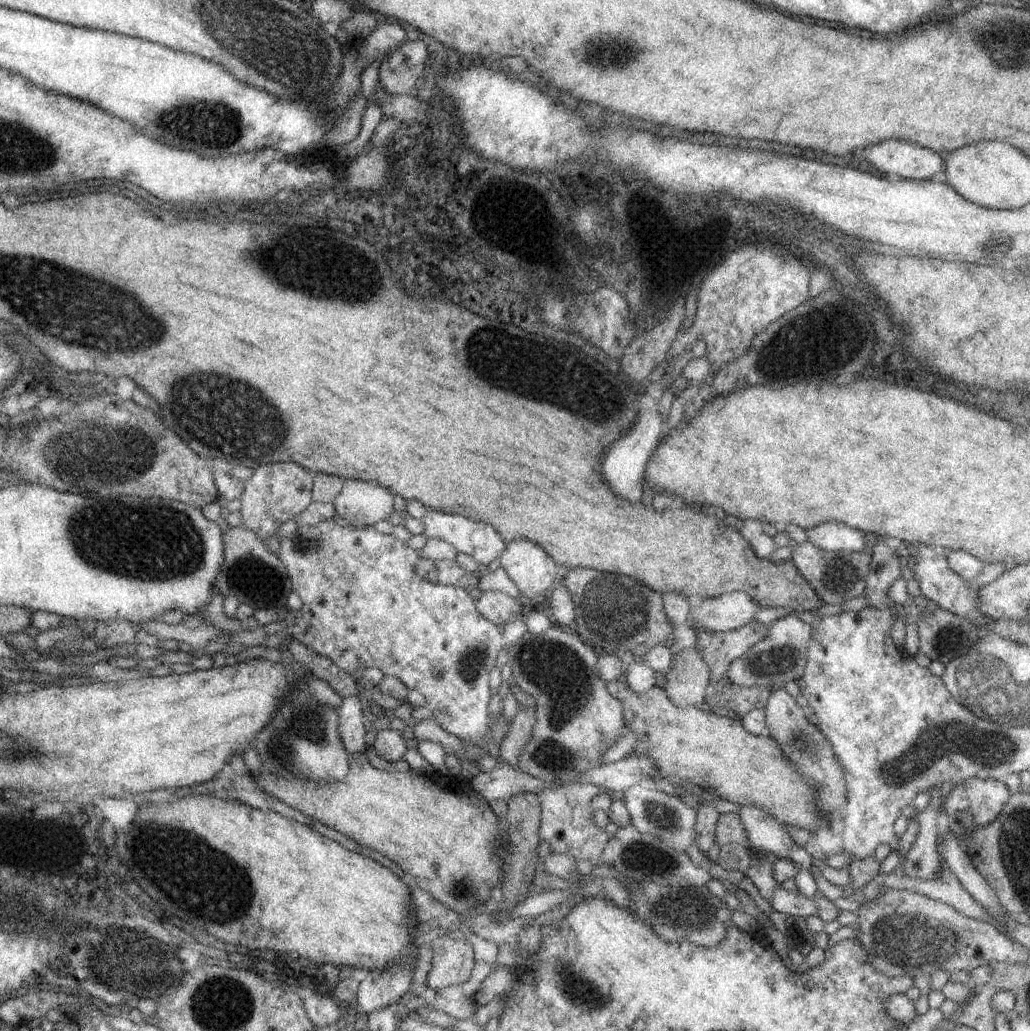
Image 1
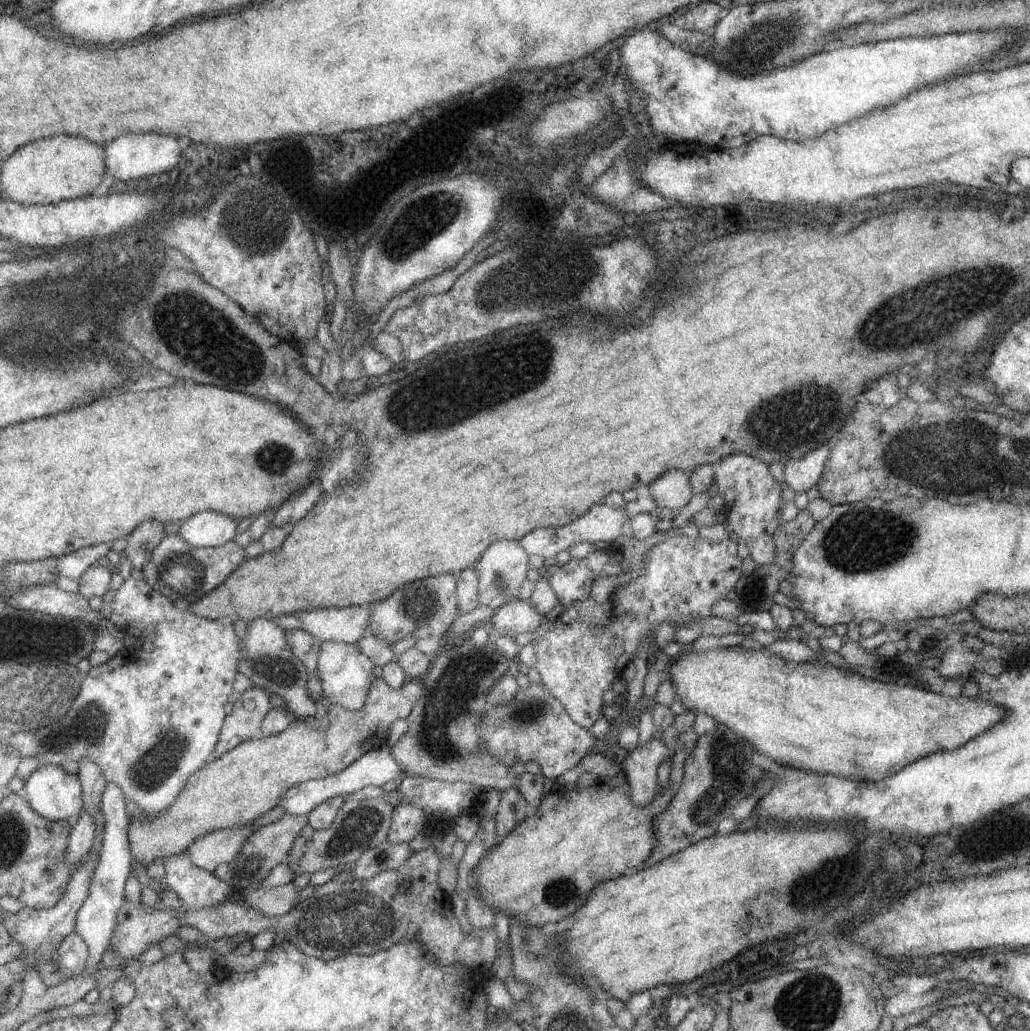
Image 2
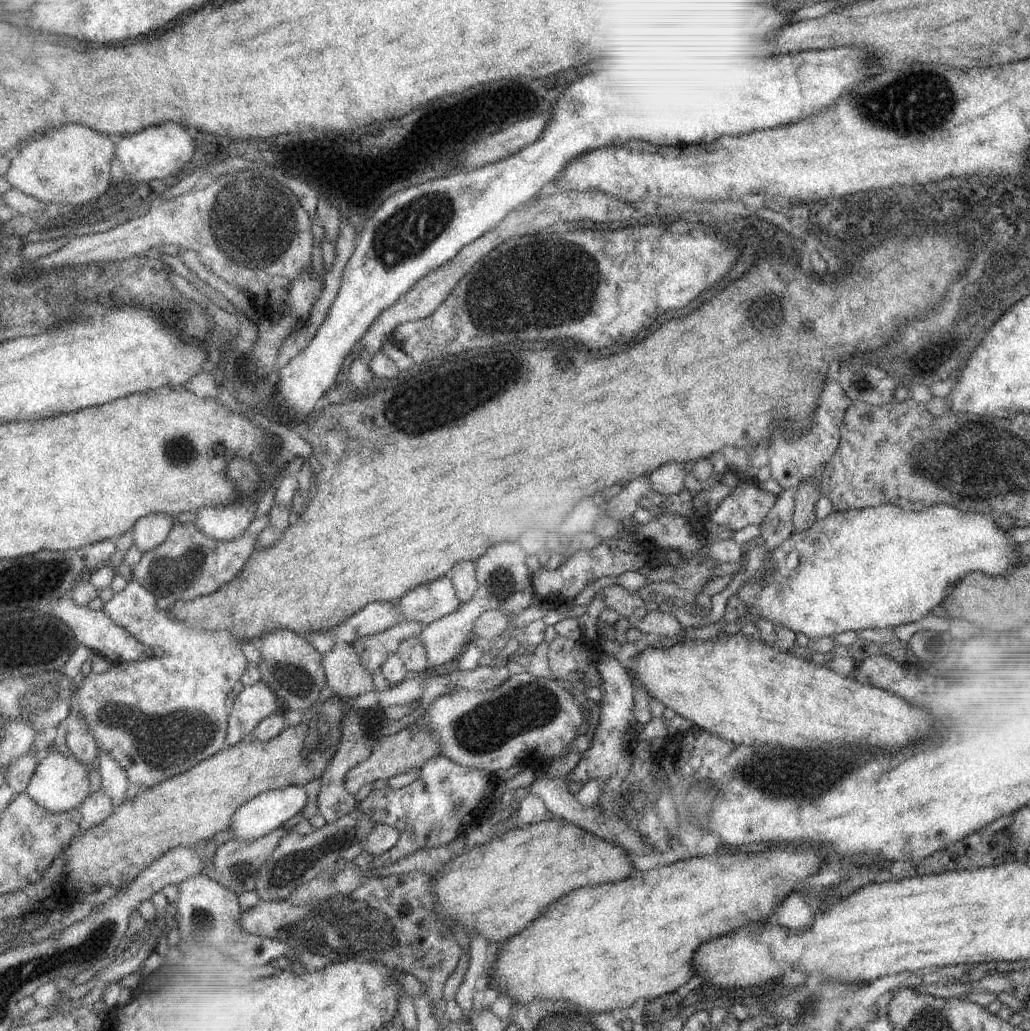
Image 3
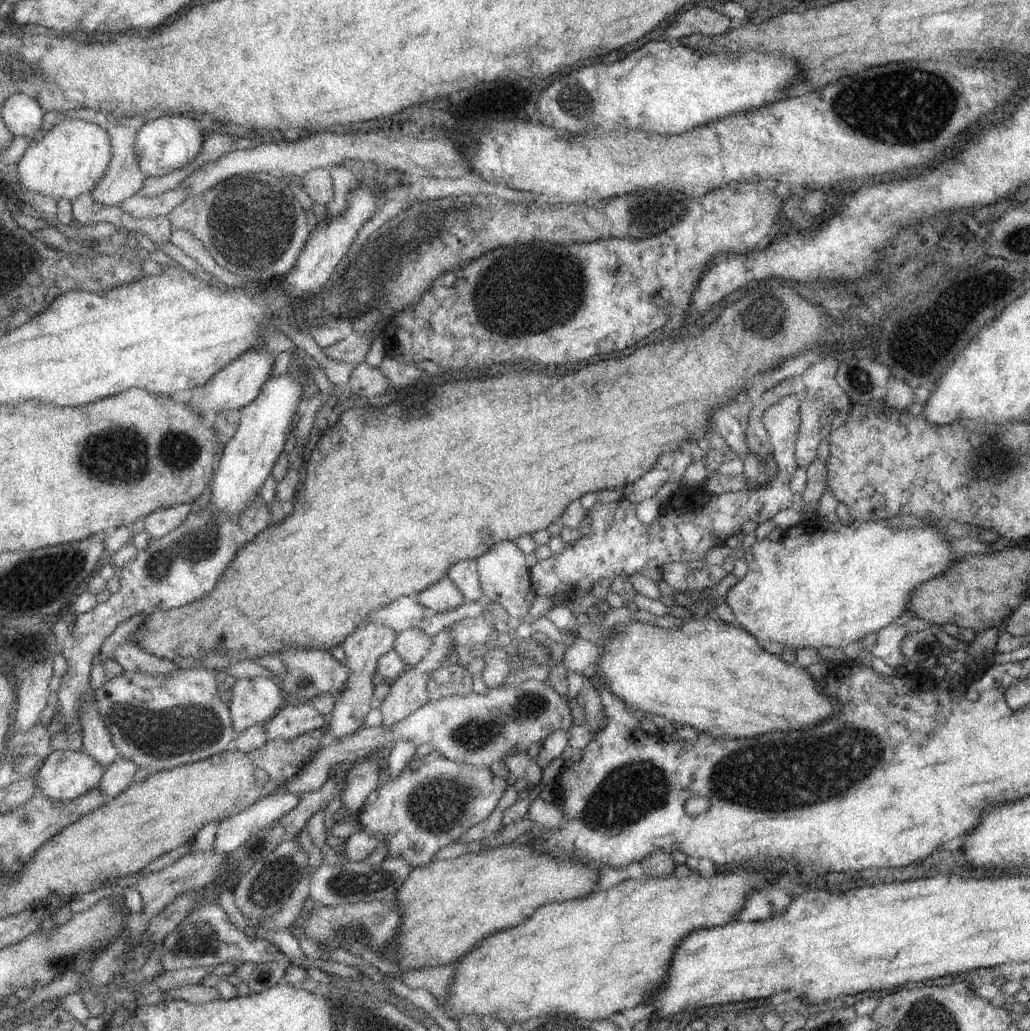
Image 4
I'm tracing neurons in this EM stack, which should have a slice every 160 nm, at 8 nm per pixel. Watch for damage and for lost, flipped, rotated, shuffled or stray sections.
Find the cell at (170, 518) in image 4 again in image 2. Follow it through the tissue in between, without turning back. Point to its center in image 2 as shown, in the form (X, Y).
(143, 540)

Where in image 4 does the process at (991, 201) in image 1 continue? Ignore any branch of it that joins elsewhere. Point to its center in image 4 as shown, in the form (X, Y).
(67, 160)

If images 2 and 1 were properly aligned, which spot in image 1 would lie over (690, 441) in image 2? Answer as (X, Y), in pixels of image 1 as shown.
(339, 441)

